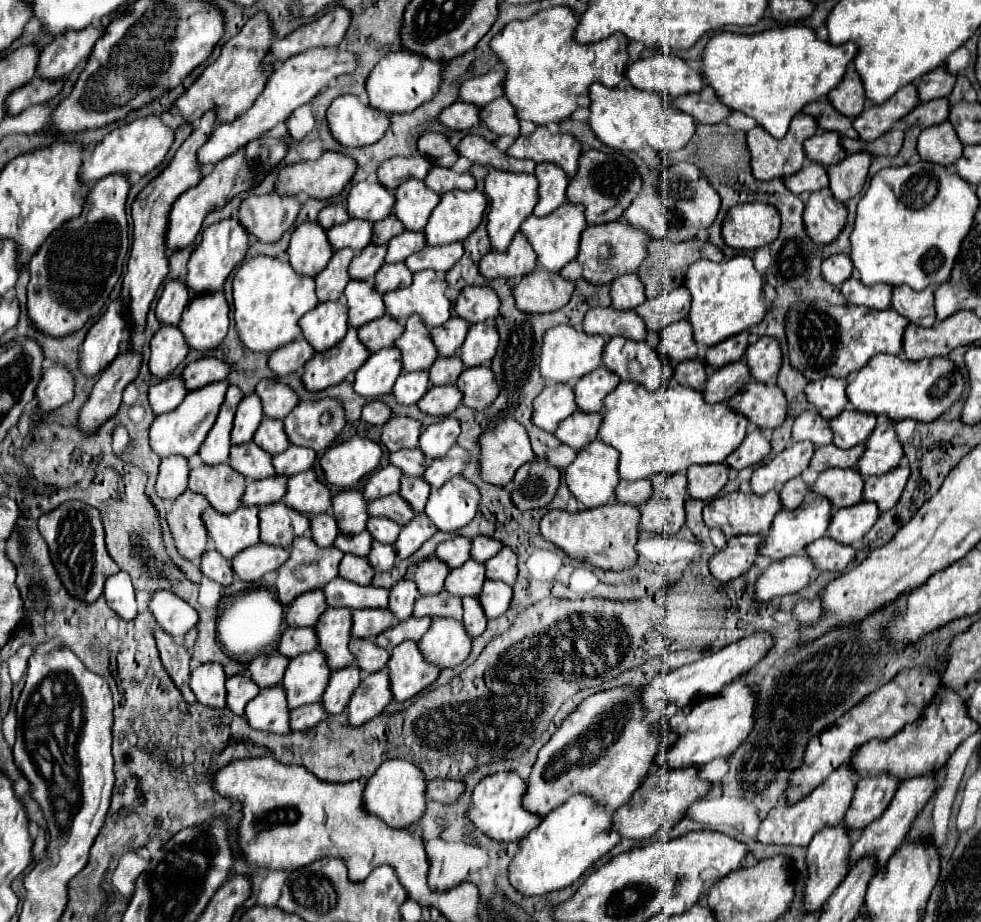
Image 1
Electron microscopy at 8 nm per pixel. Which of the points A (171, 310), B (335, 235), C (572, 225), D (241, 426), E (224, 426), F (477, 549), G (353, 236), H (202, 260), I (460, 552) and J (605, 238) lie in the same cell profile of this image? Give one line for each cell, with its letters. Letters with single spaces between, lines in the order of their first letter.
A
B G
C
D
E
F
H
I
J

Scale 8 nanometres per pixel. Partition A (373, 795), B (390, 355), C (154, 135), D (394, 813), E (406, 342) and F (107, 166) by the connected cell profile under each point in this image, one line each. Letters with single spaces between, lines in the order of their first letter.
A D
B
C F
E

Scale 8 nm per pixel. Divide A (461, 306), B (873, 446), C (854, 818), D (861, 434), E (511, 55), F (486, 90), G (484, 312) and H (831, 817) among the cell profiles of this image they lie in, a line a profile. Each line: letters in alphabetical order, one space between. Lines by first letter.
A G
B
C
D
E
F
H

